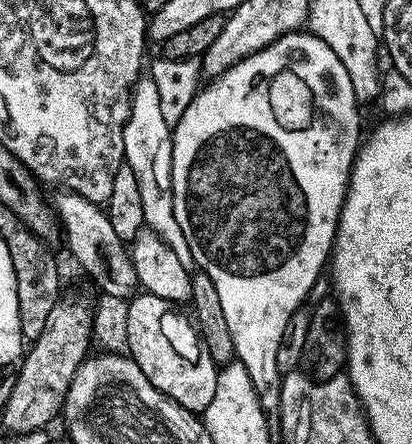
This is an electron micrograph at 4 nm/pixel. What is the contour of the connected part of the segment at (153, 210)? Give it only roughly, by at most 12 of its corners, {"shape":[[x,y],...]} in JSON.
{"shape":[[152,76],[138,77],[123,128],[124,165],[143,216],[184,266],[175,220],[173,131]]}

